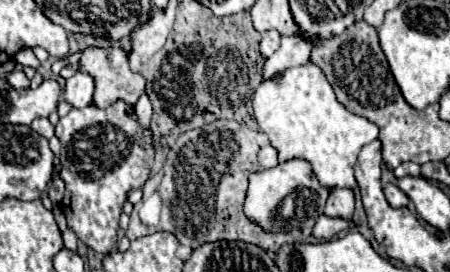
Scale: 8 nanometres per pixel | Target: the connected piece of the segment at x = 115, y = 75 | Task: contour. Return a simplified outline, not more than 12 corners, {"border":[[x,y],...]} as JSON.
{"border":[[88,46],[82,68],[96,78],[94,104],[136,104],[146,78],[124,48]]}

